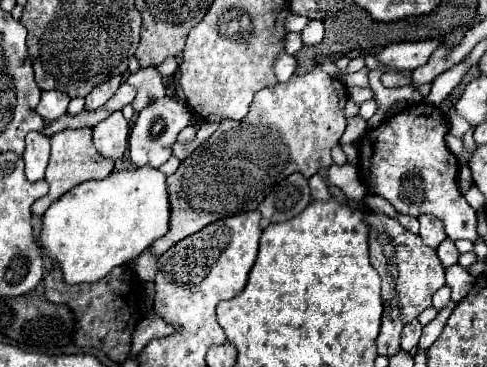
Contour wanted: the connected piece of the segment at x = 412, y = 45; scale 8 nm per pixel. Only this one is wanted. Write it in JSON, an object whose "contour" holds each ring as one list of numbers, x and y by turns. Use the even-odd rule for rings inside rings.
{"contour":[[437,38,429,40,419,40,419,42,399,42,399,44,389,44,377,58,391,68,401,68,401,70,415,70,423,64,429,62,431,54,439,48]]}

